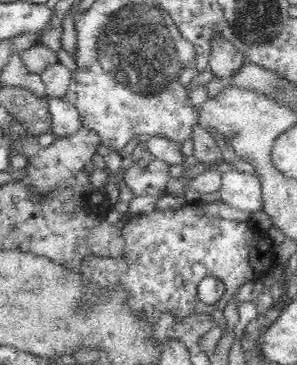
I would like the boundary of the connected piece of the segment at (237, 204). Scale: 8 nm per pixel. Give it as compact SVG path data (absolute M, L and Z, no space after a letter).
M228 171L222 174L219 189L221 201L234 209L256 213L263 211L263 189L260 178L246 172Z

